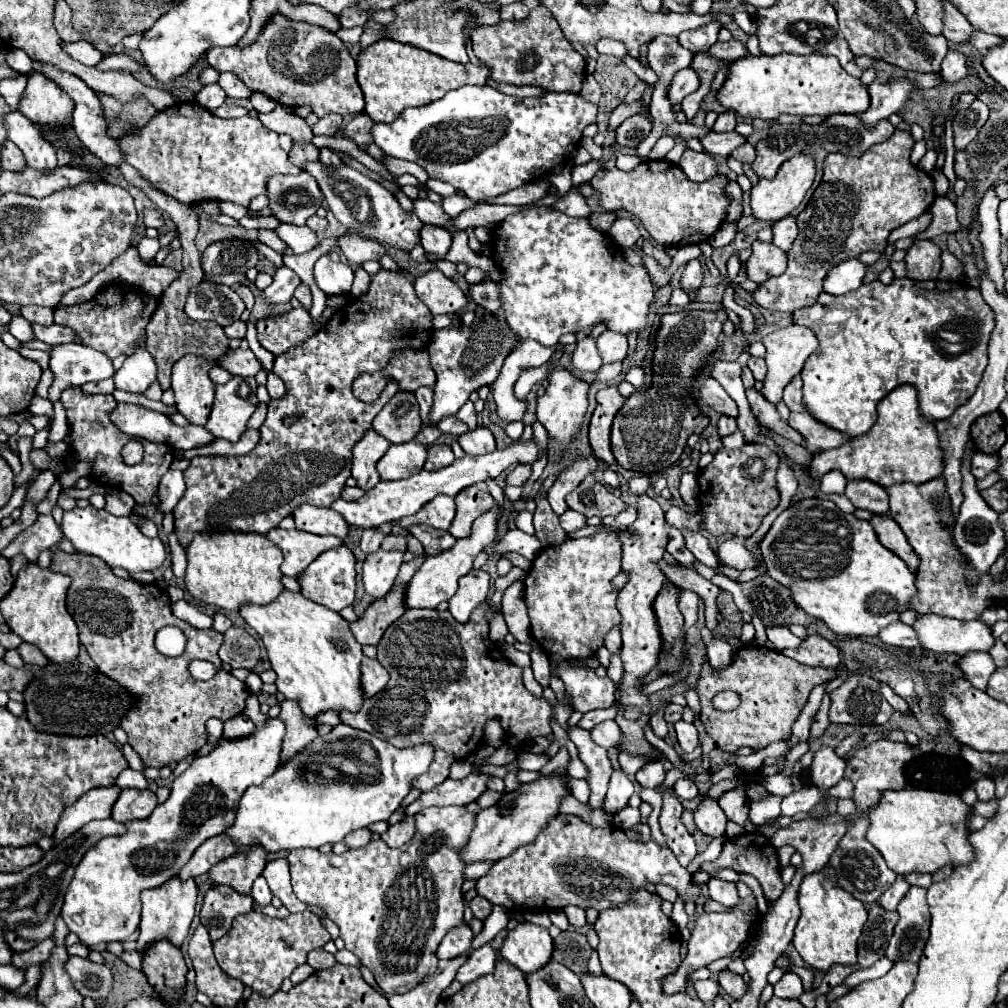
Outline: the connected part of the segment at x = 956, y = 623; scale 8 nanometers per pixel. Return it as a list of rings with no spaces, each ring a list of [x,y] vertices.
[[[919,614],[911,624],[923,650],[931,652],[987,652],[993,646],[993,634],[981,620],[953,620],[947,616]]]

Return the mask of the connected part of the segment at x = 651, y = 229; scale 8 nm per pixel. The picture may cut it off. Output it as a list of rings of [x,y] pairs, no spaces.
[[[645,160],[635,170],[599,170],[591,186],[599,192],[605,210],[625,210],[641,220],[651,238],[661,246],[687,246],[709,240],[727,216],[729,198],[723,194],[725,176],[713,176],[701,184],[691,182],[683,170],[667,160]]]

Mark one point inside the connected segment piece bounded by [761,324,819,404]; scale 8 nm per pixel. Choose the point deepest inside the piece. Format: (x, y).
(787, 349)

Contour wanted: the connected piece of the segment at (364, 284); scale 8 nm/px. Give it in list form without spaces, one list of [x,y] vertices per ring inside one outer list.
[[[357,266],[357,268],[355,268],[353,286],[351,286],[351,298],[361,296],[363,292],[367,292],[367,288],[369,288],[369,274],[367,274],[361,266]]]

